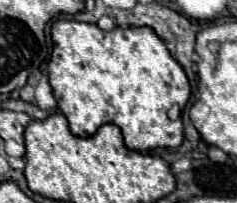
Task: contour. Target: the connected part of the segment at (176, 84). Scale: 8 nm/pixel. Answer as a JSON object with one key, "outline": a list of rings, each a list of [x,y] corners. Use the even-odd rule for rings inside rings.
{"outline":[[[57,20],[51,28],[51,40],[49,84],[75,136],[85,138],[103,124],[115,124],[121,128],[125,146],[137,152],[177,148],[183,142],[183,122],[169,120],[167,110],[173,104],[187,104],[189,80],[151,28],[117,26],[105,32],[97,24]]]}

